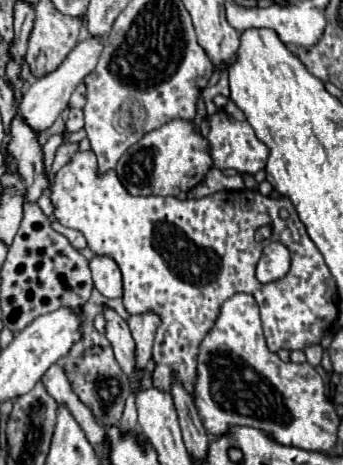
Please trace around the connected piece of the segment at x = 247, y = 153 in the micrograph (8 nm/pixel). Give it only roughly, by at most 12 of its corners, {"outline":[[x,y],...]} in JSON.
{"outline":[[211,116],[211,156],[219,170],[255,174],[269,150],[247,120]]}

